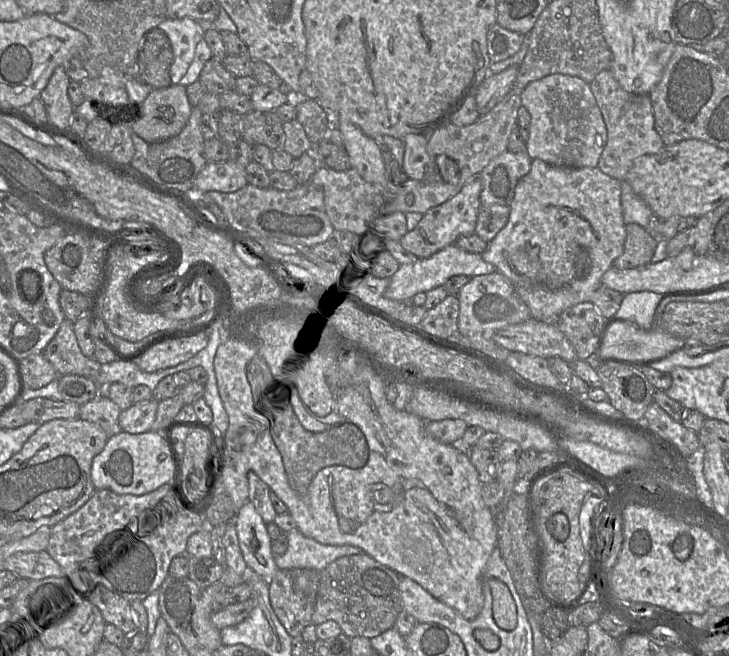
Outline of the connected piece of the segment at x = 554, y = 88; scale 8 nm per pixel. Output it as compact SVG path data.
M554 73L530 82L521 94L522 105L531 116L530 134L526 150L531 159L541 159L554 166L598 167L599 158L607 142L607 130L590 85L579 77Z

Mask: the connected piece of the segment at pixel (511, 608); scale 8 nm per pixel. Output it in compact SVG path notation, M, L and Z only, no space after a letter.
M489 578L492 593L492 613L496 624L505 631L512 631L517 625L517 609L508 587L497 578Z

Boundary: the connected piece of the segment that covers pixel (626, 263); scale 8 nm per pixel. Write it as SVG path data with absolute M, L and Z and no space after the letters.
M628 223L625 226L624 250L614 260L613 266L618 269L631 269L650 263L657 246L658 237L636 223Z

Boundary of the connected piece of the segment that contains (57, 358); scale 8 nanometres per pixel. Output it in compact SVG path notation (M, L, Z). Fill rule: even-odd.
M66 319L42 354L52 364L58 375L80 375L97 383L101 364L94 357L85 356L74 332L74 322Z

